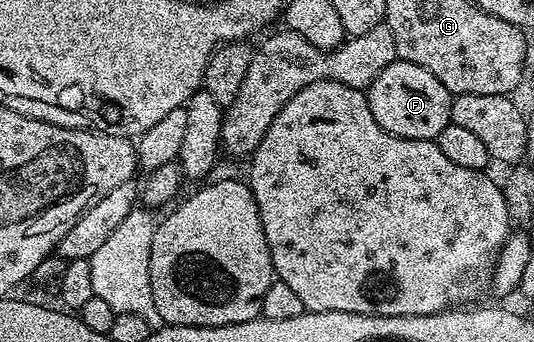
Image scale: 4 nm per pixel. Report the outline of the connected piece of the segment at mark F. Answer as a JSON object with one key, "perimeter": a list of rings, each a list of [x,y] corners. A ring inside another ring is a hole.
{"perimeter":[[[397,58],[382,69],[365,94],[377,125],[397,137],[435,141],[441,129],[451,122],[451,91],[445,89],[429,69],[421,69],[421,65],[413,65],[404,59]]]}

